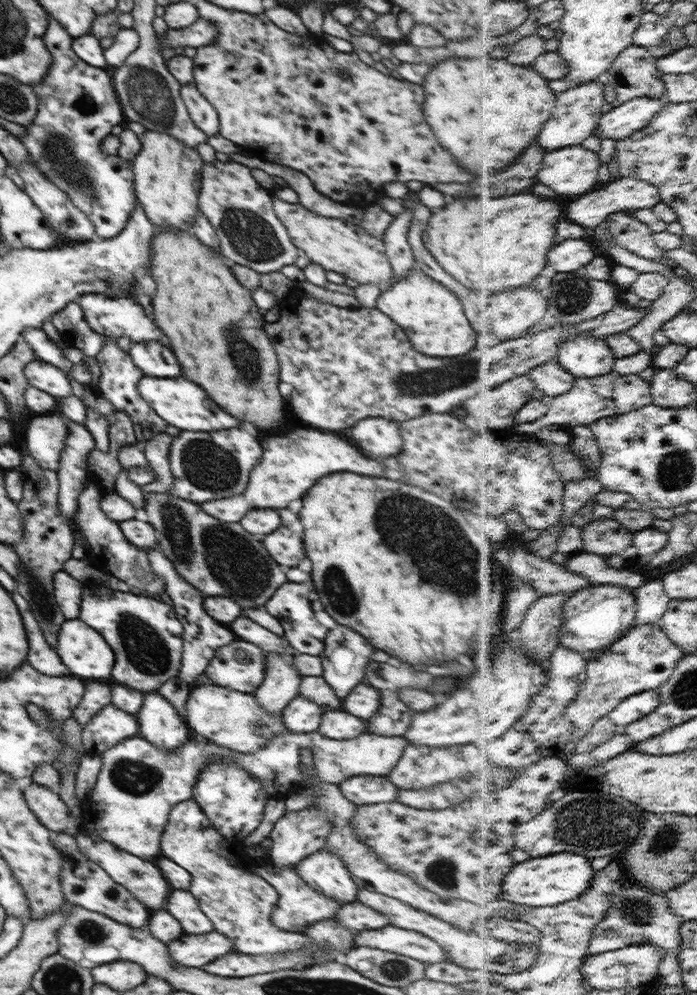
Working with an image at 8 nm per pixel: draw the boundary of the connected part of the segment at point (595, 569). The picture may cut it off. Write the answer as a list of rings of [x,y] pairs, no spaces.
[[[584,550],[568,557],[565,565],[574,574],[590,578],[592,585],[620,585],[631,588],[634,594],[638,594],[642,585],[647,584],[646,578],[638,570],[612,568],[607,558],[607,555]]]

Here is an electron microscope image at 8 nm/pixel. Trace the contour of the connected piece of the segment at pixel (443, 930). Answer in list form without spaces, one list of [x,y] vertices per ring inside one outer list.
[[[359,889],[356,900],[362,904],[380,910],[380,914],[388,916],[388,922],[392,926],[398,926],[404,930],[414,930],[426,937],[434,940],[439,946],[446,950],[447,960],[450,963],[456,963],[469,970],[478,972],[482,978],[490,978],[495,974],[518,974],[530,970],[534,967],[538,958],[540,958],[541,946],[536,943],[534,945],[518,945],[518,943],[508,943],[504,940],[492,937],[491,935],[476,935],[473,931],[458,930],[446,922],[420,910],[412,908],[395,898],[372,892],[366,889]]]

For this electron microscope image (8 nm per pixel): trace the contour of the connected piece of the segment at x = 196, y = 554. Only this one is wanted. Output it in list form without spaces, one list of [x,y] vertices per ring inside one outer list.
[[[173,492],[144,493],[144,509],[148,522],[157,531],[157,546],[174,564],[176,572],[198,588],[202,596],[224,594],[224,598],[232,598],[244,608],[254,608],[264,606],[286,582],[286,574],[270,558],[260,538],[248,534],[240,524],[224,524],[200,510],[198,504],[180,499]]]

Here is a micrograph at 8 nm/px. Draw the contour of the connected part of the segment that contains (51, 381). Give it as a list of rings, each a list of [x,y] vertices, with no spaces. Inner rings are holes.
[[[34,360],[24,367],[23,373],[29,386],[39,388],[58,399],[73,394],[67,374],[50,363]]]

